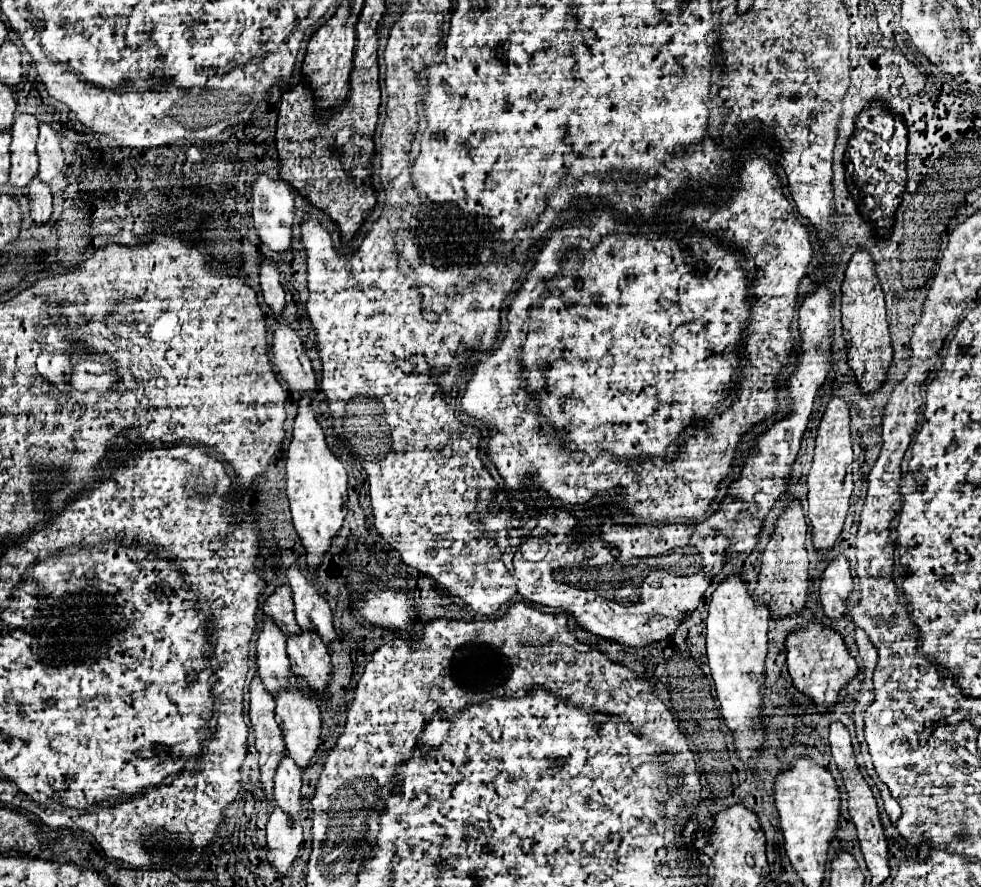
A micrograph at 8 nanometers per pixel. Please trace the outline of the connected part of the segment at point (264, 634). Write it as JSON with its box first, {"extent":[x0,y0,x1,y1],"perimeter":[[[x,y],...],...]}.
{"extent":[257,619,291,695],"perimeter":[[[265,619],[257,639],[257,665],[263,685],[271,695],[275,695],[287,685],[285,677],[291,671],[289,657],[285,651],[285,641],[287,637],[281,633],[281,629],[277,629],[273,621]]]}

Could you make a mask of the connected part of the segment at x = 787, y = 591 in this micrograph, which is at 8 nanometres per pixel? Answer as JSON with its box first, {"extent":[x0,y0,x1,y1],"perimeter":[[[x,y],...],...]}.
{"extent":[753,499,809,617],"perimeter":[[[791,499],[787,509],[779,515],[773,535],[763,551],[763,565],[761,565],[761,577],[753,591],[753,595],[763,601],[773,617],[785,617],[797,613],[805,601],[807,601],[807,589],[809,589],[809,575],[807,575],[807,523],[803,515],[803,507],[799,499]]]}

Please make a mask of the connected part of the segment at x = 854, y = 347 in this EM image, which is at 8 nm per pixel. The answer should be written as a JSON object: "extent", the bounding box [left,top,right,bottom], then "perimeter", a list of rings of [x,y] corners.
{"extent":[841,247,893,393],"perimeter":[[[859,247],[845,271],[845,279],[841,285],[843,291],[843,307],[841,307],[841,323],[843,323],[843,337],[847,341],[847,357],[849,367],[855,371],[855,377],[861,385],[863,393],[875,391],[883,381],[889,369],[893,349],[889,339],[889,325],[885,315],[885,293],[881,289],[881,281],[875,273],[875,261],[865,247]]]}

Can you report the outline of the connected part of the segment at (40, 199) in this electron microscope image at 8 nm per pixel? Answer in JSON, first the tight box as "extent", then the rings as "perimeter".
{"extent":[29,179,51,223],"perimeter":[[[33,179],[29,183],[29,205],[31,205],[31,219],[35,223],[45,223],[51,217],[51,189],[41,179]]]}

